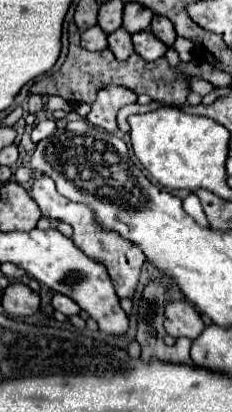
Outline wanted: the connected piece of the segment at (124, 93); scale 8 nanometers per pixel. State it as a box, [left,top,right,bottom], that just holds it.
[87,85,137,133]

